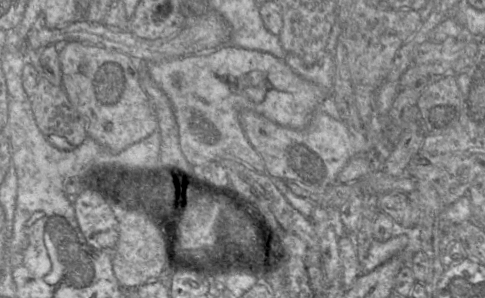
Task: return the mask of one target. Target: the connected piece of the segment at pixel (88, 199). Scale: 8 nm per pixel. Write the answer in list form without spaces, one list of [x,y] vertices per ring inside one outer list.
[[[91,184],[74,201],[76,219],[87,244],[95,250],[113,250],[119,239],[119,221],[112,210],[114,198],[106,188]]]

